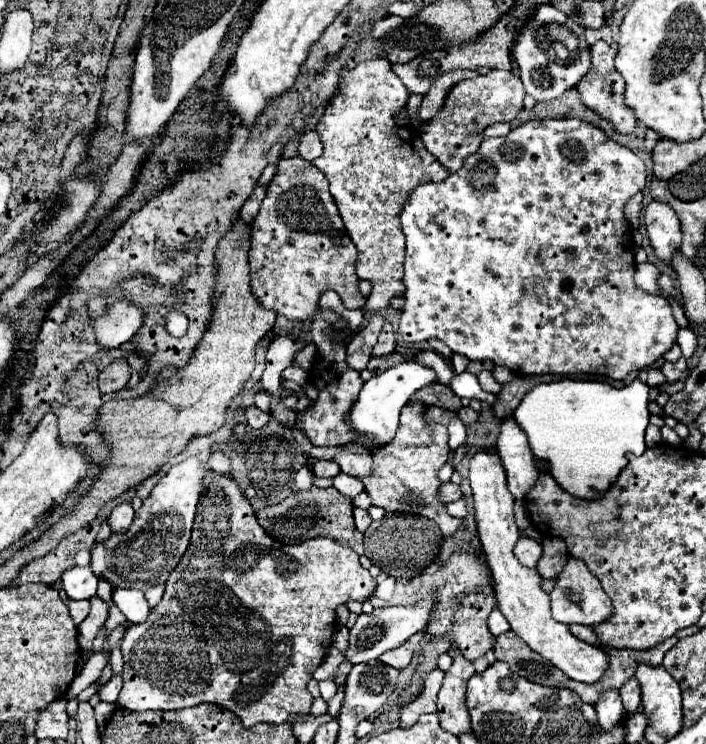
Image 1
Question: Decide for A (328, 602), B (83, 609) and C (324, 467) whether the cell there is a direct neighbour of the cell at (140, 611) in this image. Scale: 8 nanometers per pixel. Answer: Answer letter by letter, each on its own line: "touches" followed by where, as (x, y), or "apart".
A: touches (146, 619)
B: apart
C: apart

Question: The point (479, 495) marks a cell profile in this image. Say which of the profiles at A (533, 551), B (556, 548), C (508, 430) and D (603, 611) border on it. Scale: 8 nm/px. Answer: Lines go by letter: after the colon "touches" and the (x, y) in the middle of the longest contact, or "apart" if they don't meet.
A: touches (517, 558)
B: touches (538, 573)
C: touches (505, 473)
D: touches (552, 616)

